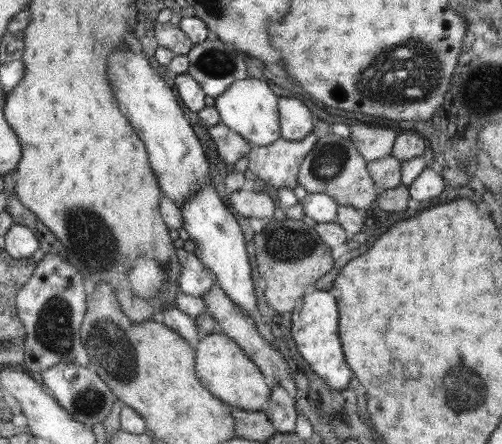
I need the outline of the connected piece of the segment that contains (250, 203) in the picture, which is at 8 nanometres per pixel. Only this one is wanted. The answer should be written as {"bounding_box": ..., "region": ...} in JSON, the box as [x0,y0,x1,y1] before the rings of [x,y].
{"bounding_box":[226,187,272,218],"region":[[[244,187],[231,192],[226,200],[235,215],[243,218],[266,218],[272,216],[272,200],[264,192],[257,193],[252,188]]]}

